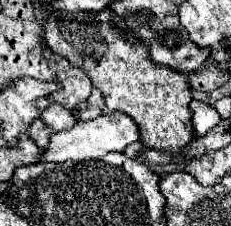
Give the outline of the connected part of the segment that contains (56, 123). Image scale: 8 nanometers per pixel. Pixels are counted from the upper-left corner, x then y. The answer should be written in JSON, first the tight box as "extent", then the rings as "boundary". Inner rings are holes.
{"extent":[39,101,75,131],"boundary":[[[49,101],[49,107],[45,111],[41,111],[39,119],[45,123],[45,127],[53,129],[53,131],[61,131],[61,129],[69,129],[75,125],[73,119],[73,111],[67,111],[65,107],[61,107],[55,101]]]}

